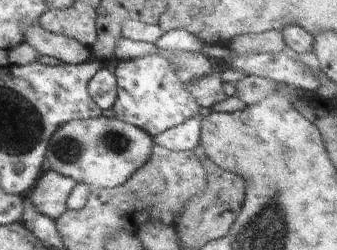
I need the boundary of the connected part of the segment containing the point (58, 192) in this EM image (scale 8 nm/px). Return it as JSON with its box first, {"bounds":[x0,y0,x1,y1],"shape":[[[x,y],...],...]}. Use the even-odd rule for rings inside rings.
{"bounds":[26,170,76,220],"shape":[[[48,170],[42,172],[26,198],[34,206],[34,210],[56,220],[67,209],[66,200],[76,184],[72,178]]]}

